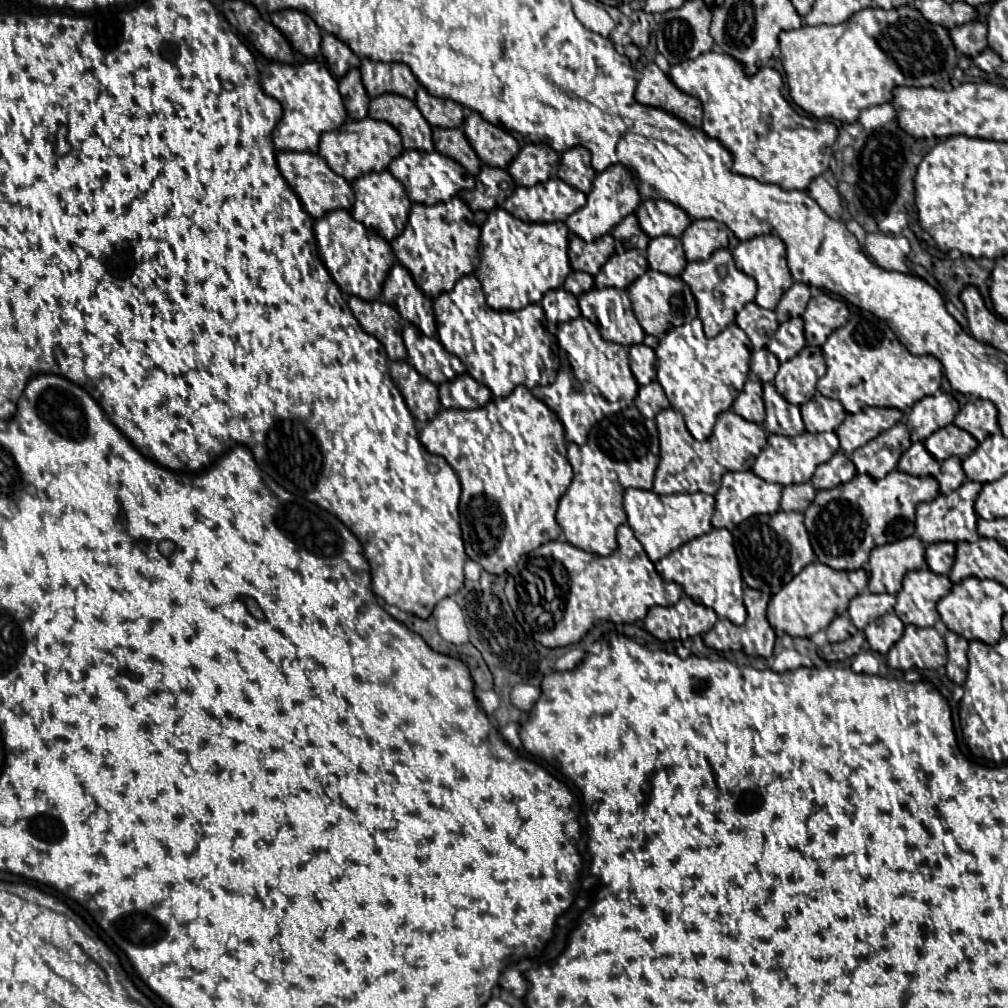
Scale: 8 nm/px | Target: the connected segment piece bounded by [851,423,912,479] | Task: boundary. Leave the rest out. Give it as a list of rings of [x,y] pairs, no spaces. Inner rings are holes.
[[[904,423],[894,425],[892,429],[880,433],[876,439],[868,441],[864,447],[857,449],[851,460],[860,474],[882,479],[896,469],[900,455],[912,445],[910,431]]]

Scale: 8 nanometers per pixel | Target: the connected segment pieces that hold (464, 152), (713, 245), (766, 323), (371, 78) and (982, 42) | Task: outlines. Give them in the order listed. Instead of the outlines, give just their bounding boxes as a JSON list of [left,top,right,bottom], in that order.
[[432,127,480,177],[682,219,728,261],[736,303,778,349],[360,57,418,99],[950,21,988,57]]

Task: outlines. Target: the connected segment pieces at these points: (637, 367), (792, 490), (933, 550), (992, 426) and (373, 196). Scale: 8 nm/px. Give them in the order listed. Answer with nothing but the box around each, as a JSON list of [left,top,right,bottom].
[[630,343,656,385],[780,483,816,511],[926,541,954,575],[954,399,1000,441],[352,173,412,241]]

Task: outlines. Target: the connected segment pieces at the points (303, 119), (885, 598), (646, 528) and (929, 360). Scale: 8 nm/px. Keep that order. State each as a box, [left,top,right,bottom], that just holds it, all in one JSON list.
[[262,61,346,151],[848,593,896,629],[624,489,714,563],[818,311,940,413]]

